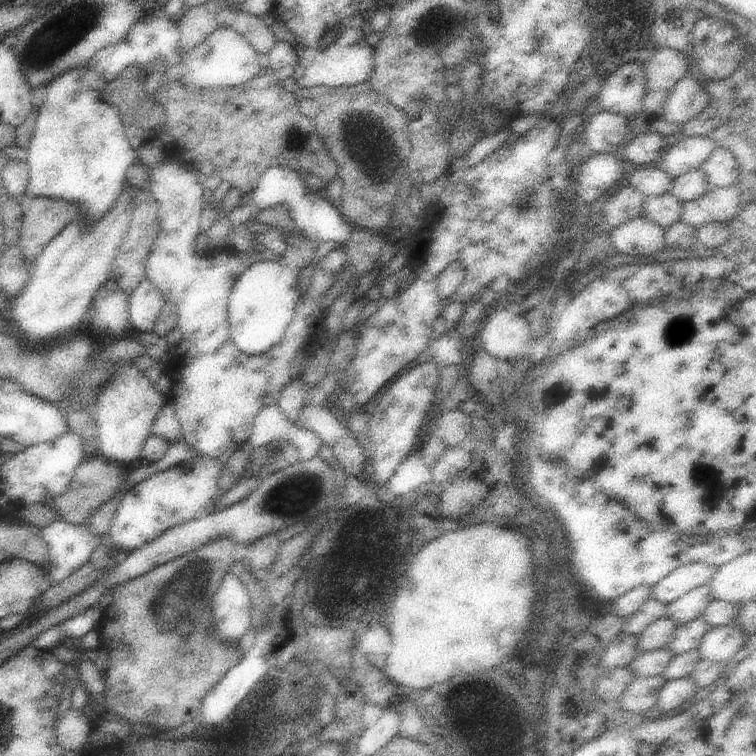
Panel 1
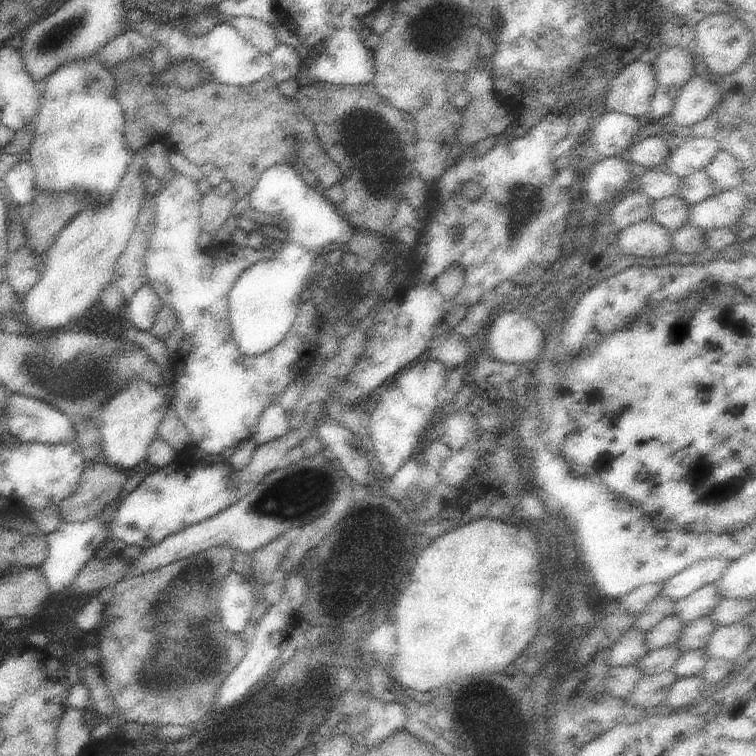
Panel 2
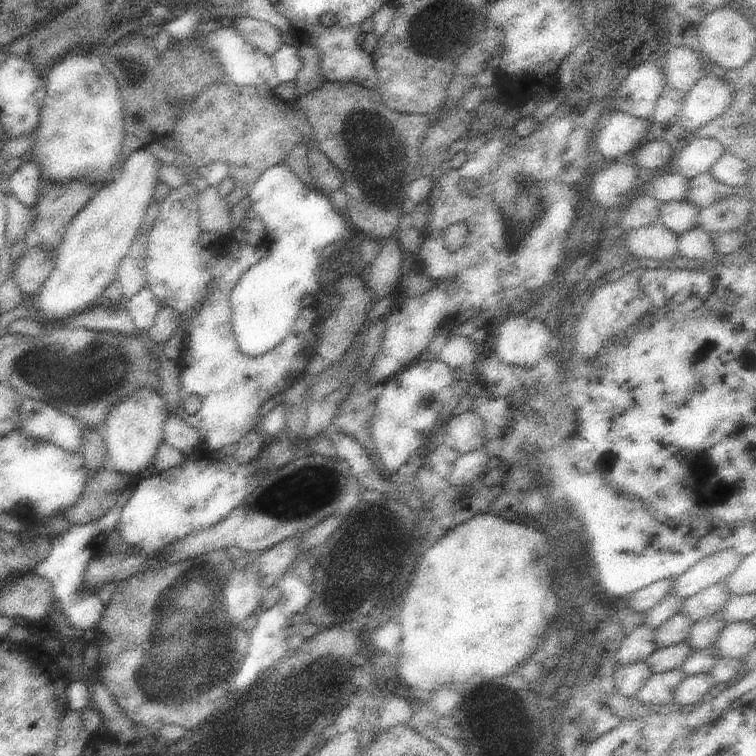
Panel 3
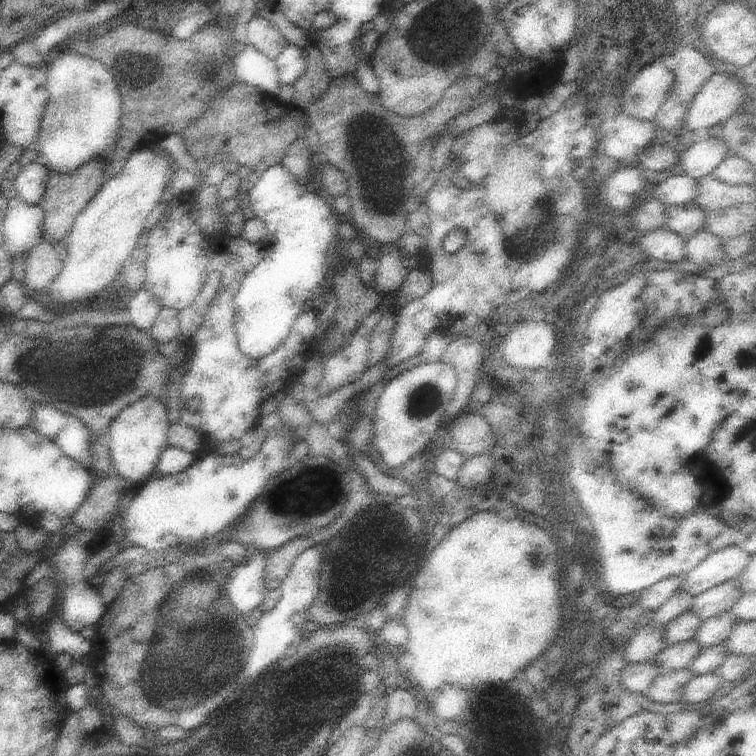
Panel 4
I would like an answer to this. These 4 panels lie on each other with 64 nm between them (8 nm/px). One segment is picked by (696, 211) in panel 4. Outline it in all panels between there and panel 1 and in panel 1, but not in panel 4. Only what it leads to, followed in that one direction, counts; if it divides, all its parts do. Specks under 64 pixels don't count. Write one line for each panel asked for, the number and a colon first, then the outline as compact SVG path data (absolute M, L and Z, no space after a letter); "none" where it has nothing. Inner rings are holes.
1: M663 194L659 198L649 196L645 198L645 218L659 224L661 228L671 228L673 224L679 224L683 220L683 202L669 194Z
2: M681 196L653 200L653 222L665 226L671 234L689 224L689 204Z
3: M687 200L667 202L667 204L661 204L659 208L659 220L675 236L683 236L691 228L699 226L699 210Z

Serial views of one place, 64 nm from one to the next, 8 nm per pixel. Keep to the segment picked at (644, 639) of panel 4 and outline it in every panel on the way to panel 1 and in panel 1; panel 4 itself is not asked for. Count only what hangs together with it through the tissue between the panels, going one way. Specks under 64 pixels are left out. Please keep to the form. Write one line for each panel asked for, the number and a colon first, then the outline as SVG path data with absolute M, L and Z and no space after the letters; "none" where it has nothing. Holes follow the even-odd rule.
1: M623 634L607 646L605 654L601 656L601 668L607 672L615 668L627 668L639 654L643 654L639 648L639 636Z
2: M629 630L613 648L609 654L609 666L633 666L637 664L641 658L647 656L649 652L649 644L647 644L647 634L641 630Z
3: M639 626L621 640L621 648L615 652L615 662L619 666L629 666L635 662L647 662L647 658L657 650L655 630L649 626Z

